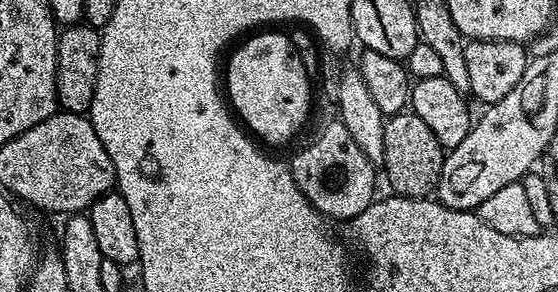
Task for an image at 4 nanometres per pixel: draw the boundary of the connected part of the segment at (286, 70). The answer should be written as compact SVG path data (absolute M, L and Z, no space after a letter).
M269 31L254 32L249 35L254 37L246 36L240 42L242 45L229 57L229 70L226 73L224 70L223 85L227 90L228 104L243 122L244 128L250 134L258 133L263 140L277 145L280 141L291 140L309 117L311 73L303 67L284 32L265 32Z

